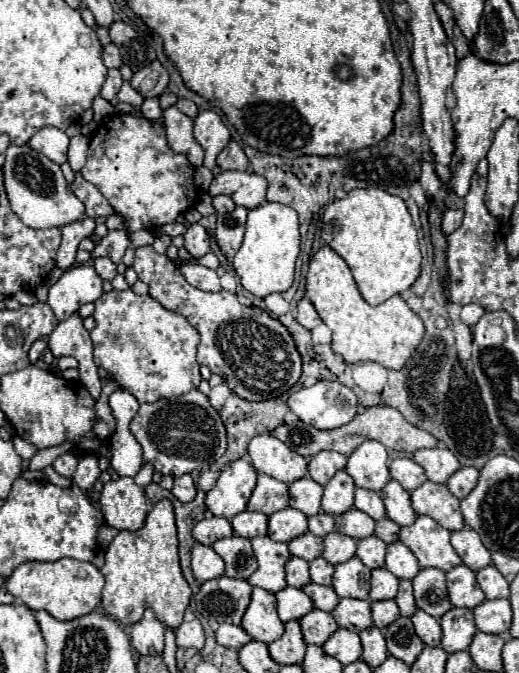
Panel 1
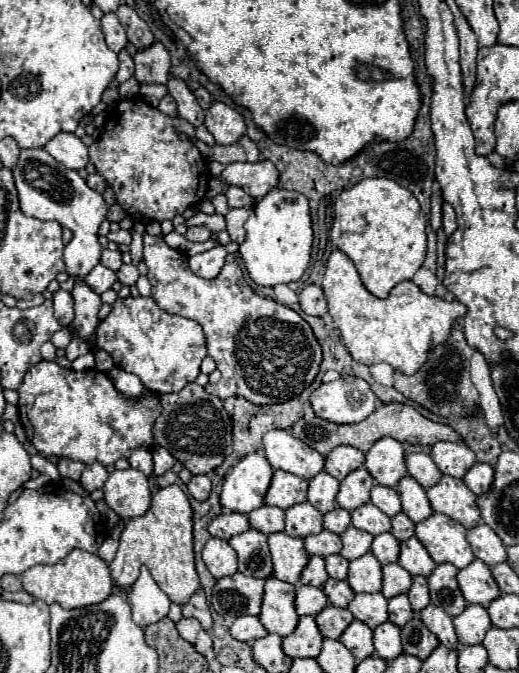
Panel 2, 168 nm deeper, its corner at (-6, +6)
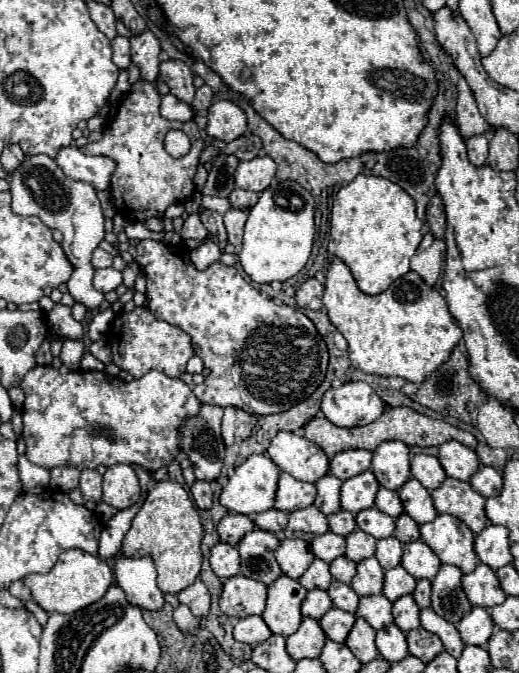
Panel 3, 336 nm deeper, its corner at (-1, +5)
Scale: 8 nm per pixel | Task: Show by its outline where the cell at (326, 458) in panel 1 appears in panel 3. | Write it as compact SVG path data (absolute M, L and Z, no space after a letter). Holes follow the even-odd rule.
M345 450L339 452L335 458L331 458L331 474L335 474L339 480L347 480L351 476L357 476L371 468L373 452L369 450Z

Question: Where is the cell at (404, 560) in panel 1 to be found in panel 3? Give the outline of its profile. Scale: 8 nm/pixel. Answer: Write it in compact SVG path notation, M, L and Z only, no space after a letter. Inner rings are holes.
M415 540L415 542L409 542L403 546L401 566L417 580L421 580L421 578L433 580L433 576L437 576L437 572L441 568L441 560L425 542Z

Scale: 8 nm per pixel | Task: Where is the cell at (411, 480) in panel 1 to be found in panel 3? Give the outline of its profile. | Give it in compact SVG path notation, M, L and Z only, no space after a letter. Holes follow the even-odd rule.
M417 454L411 458L411 476L415 476L429 490L439 488L441 482L447 478L439 460L427 454Z

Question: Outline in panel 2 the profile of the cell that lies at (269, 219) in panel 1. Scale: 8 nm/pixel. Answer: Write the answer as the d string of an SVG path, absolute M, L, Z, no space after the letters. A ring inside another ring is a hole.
M272 189L268 195L256 201L246 221L246 239L238 253L244 259L250 279L262 287L274 287L278 283L292 283L302 277L310 263L312 249L312 223L308 199L296 191Z

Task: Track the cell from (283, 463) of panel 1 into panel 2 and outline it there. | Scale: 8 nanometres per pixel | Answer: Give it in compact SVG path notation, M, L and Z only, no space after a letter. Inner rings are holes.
M268 431L262 439L262 445L272 469L282 469L302 479L310 479L324 469L324 457L316 449L292 437L290 431Z

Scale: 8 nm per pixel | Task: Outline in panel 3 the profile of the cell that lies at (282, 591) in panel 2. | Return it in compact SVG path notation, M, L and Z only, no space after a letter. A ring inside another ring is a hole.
M279 576L271 586L269 586L269 596L267 596L267 608L263 612L265 624L271 628L273 634L281 636L291 636L301 620L301 604L305 600L307 590L299 584L299 580L293 580L289 576Z

